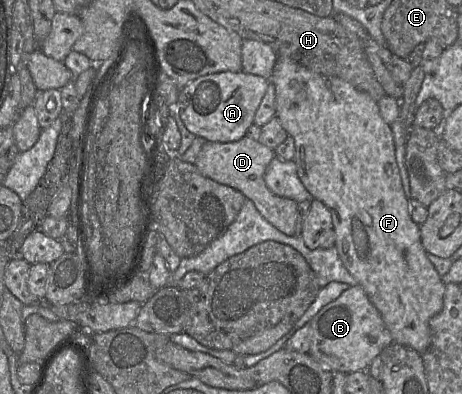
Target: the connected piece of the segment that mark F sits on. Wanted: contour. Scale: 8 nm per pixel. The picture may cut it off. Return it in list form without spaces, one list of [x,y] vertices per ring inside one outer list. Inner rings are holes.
[[[278,57],[270,81],[275,86],[276,116],[288,135],[292,136],[295,141],[295,156],[293,160],[297,165],[298,176],[313,198],[321,201],[331,211],[333,226],[336,232],[335,246],[338,249],[343,264],[358,281],[358,284],[363,287],[369,300],[380,312],[394,343],[410,347],[422,355],[431,344],[429,321],[443,308],[445,284],[434,265],[427,258],[428,253],[421,242],[420,225],[416,224],[410,216],[408,198],[403,190],[396,161],[391,125],[381,116],[379,104],[367,93],[358,90],[341,78],[326,76],[308,70],[287,57]]]

